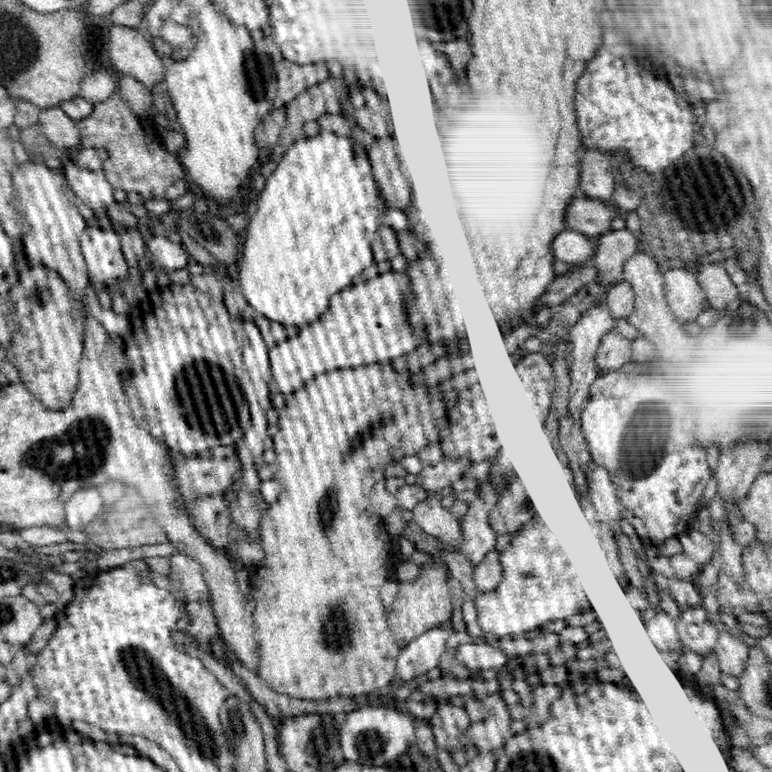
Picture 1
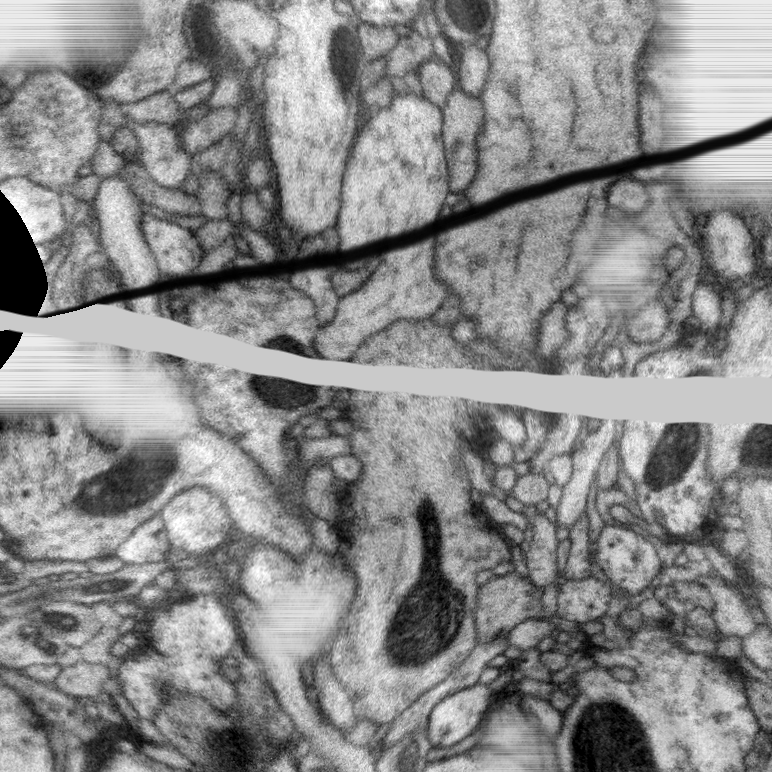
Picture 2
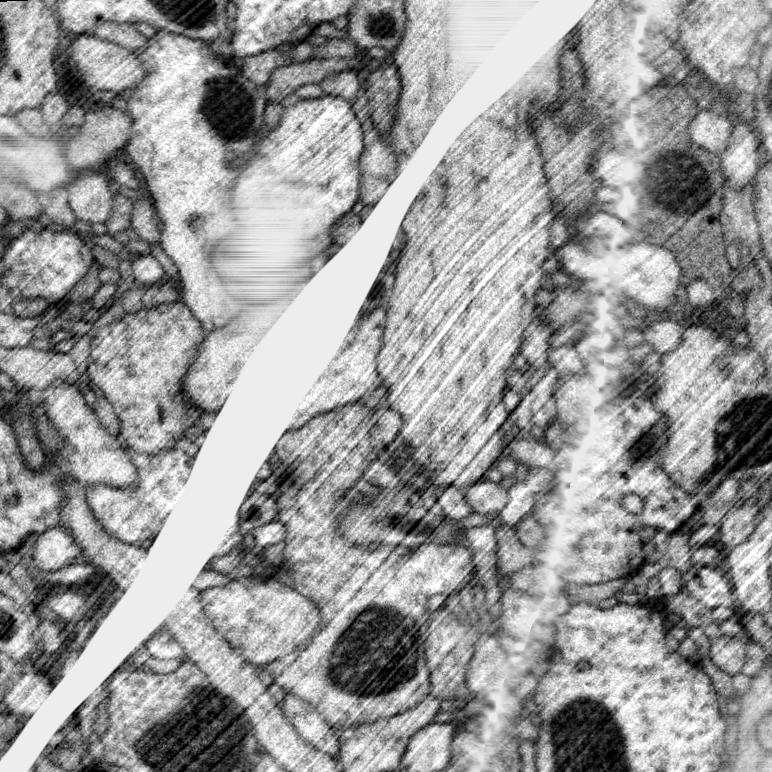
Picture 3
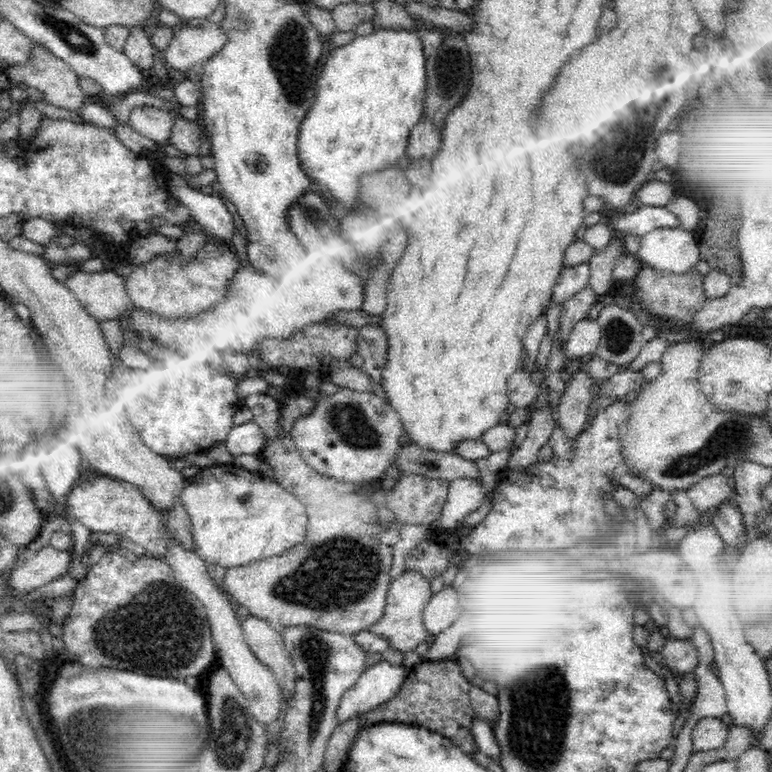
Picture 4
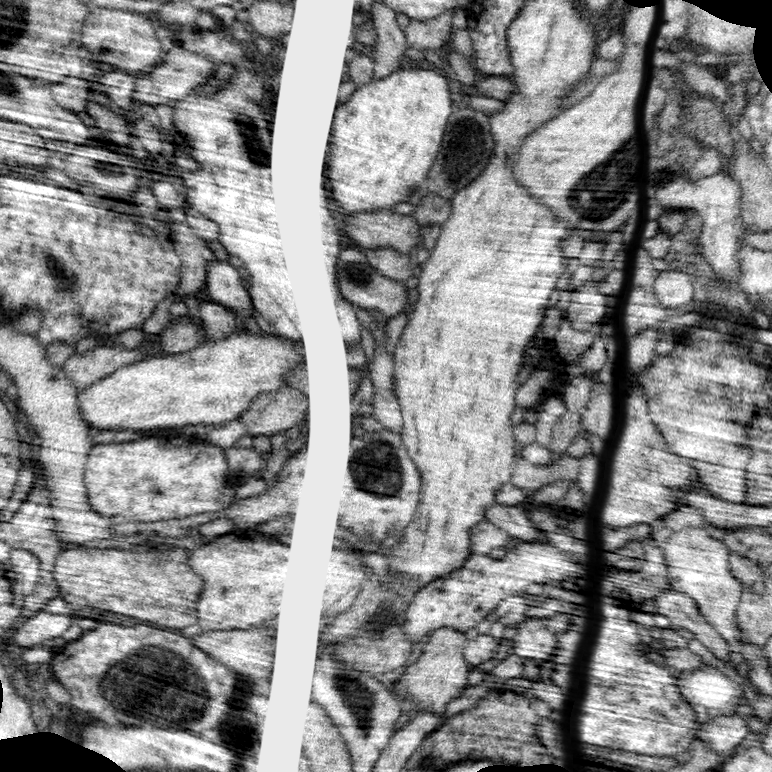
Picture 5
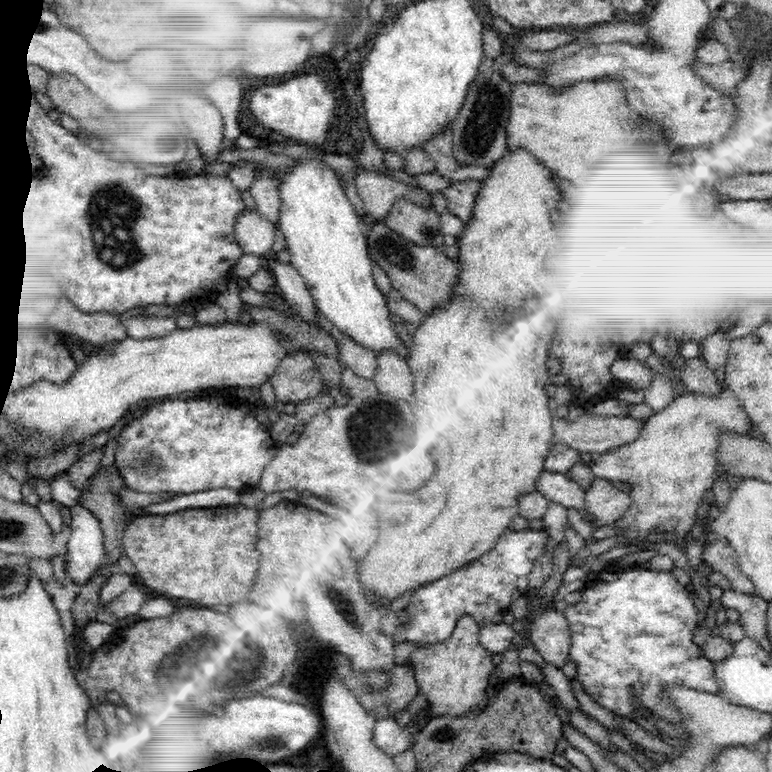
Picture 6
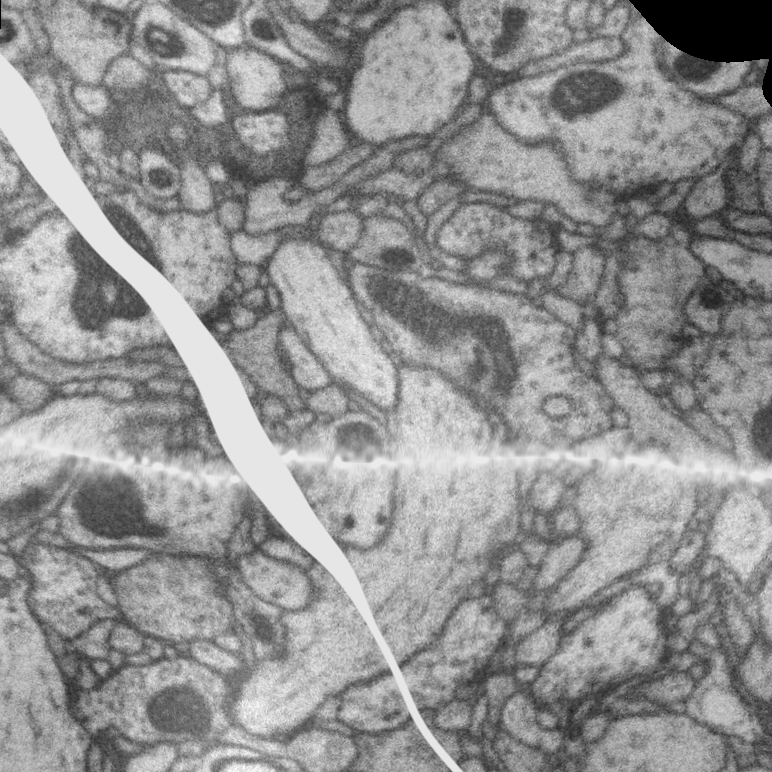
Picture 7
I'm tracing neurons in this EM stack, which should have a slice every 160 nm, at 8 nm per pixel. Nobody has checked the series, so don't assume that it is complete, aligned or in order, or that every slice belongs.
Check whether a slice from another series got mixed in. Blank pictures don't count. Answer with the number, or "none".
none

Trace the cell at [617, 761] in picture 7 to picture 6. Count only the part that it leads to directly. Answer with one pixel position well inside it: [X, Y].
[712, 724]

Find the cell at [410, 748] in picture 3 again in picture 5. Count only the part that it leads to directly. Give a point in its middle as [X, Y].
[405, 742]

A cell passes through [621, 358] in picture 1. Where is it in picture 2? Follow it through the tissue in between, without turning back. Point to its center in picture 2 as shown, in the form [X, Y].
[648, 325]

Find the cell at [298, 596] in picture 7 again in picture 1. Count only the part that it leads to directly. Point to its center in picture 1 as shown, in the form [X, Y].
[186, 574]

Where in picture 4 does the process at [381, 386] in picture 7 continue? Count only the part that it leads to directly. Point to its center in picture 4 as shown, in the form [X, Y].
[259, 87]

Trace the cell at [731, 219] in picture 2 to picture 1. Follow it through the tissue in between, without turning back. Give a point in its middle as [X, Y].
[683, 294]

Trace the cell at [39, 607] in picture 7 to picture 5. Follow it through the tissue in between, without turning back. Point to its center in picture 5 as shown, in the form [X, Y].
[25, 564]

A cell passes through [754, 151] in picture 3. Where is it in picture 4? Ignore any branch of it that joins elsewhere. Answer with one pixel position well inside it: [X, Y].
[769, 279]

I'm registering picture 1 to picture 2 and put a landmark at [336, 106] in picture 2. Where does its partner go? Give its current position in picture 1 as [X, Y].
[244, 134]

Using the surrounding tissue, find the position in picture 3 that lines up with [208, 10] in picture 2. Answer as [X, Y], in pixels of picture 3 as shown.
[67, 45]

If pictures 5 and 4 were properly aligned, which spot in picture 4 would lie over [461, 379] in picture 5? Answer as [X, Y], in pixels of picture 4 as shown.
[455, 332]

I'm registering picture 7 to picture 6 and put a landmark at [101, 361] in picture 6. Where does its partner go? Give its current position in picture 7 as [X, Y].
[50, 423]

